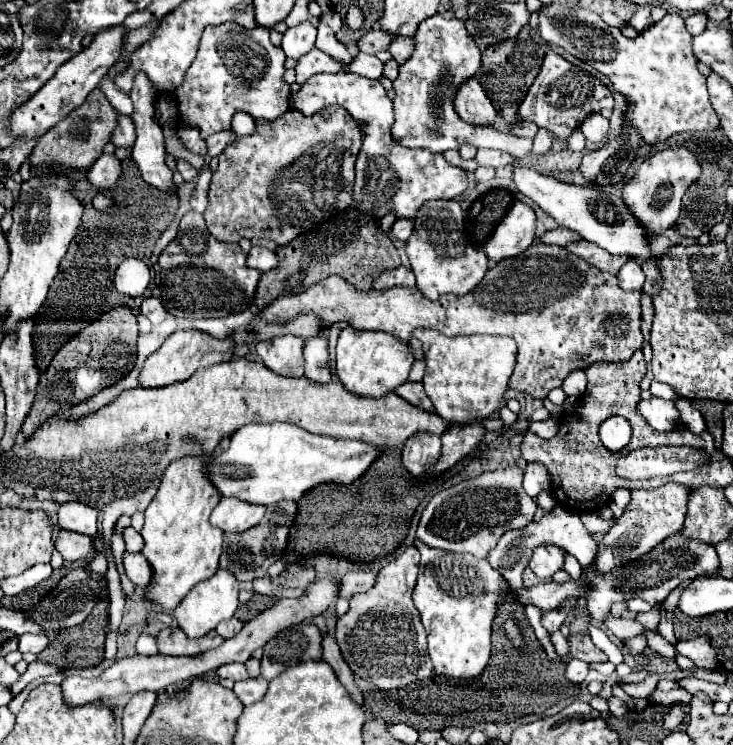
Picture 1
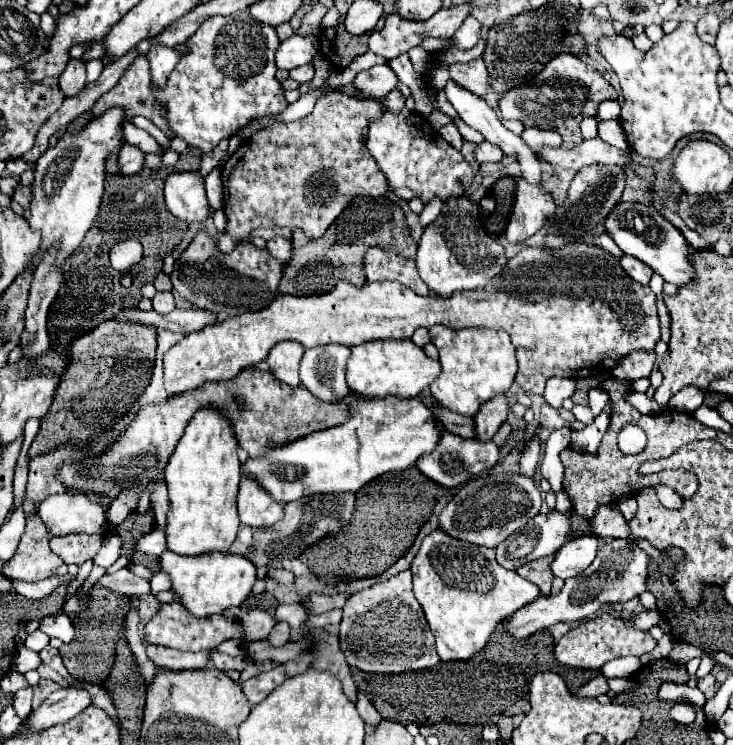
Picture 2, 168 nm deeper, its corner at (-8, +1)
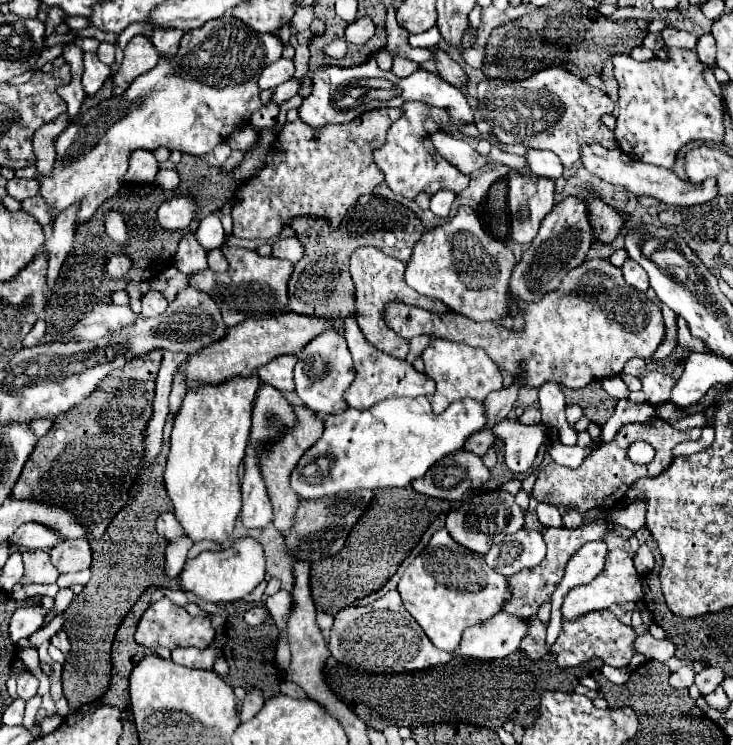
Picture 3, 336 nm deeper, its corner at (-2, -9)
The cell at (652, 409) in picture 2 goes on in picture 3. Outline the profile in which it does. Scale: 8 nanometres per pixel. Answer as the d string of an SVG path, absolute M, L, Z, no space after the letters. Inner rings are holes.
M553 440L547 450L549 450L551 458L553 458L557 464L567 466L567 468L577 468L577 466L585 460L585 456L591 454L589 450L583 450L583 448L579 448L579 446L565 446L565 444L561 444L559 440Z

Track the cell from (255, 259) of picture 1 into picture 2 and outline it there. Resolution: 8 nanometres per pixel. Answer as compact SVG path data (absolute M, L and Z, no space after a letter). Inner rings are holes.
M273 238L267 242L267 252L287 264L287 260L291 260L291 242L285 238Z

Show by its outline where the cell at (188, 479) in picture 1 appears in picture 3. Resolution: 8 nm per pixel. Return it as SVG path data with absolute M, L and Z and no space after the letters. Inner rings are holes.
M233 376L223 384L201 384L193 390L187 390L187 396L177 412L171 432L171 452L165 470L165 488L175 506L177 520L193 542L225 542L233 534L235 518L241 512L241 488L237 468L245 456L247 440L251 434L251 410L257 390L259 378L253 376Z

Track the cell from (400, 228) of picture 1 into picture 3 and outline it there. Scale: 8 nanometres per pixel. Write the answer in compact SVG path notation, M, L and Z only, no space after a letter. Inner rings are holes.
M441 190L441 192L433 194L433 198L431 198L431 212L433 212L435 216L441 216L441 218L449 216L455 198L457 198L457 196L455 196L453 192L449 192L449 190Z

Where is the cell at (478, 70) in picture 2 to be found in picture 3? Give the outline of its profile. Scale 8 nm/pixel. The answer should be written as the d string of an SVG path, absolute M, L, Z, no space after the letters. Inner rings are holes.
M435 48L433 60L435 60L435 66L437 66L437 74L439 74L445 82L449 82L449 84L453 84L453 86L457 86L457 88L463 88L463 86L467 84L465 72L461 70L461 66L459 66L455 60L449 58L447 52L443 52L441 48Z

